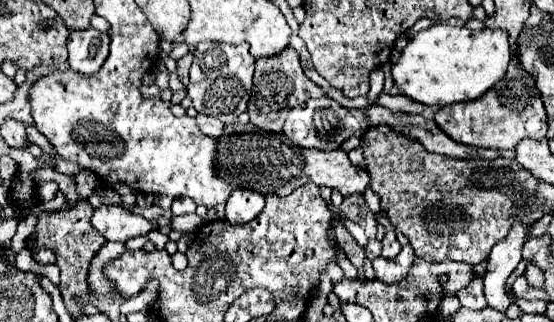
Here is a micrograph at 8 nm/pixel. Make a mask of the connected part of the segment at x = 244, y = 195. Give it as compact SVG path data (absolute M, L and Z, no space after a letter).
M236 187L226 203L228 223L248 223L264 209L264 195L252 189Z

